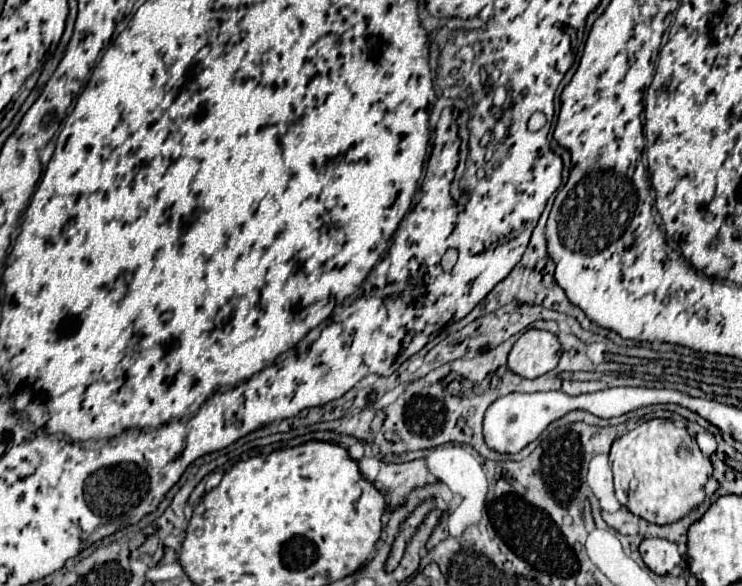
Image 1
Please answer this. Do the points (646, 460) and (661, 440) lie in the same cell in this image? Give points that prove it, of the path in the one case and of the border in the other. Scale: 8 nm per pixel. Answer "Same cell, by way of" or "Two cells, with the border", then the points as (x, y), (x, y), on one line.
Same cell, by way of (652, 448)

